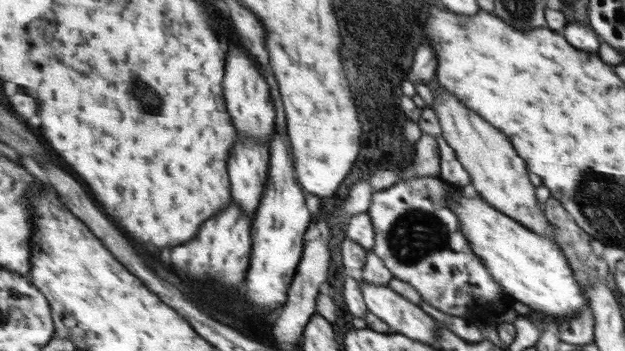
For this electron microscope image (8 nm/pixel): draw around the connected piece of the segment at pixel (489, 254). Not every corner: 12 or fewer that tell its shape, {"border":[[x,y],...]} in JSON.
{"border":[[462,188],[476,255],[510,297],[575,317],[586,297],[554,240]]}

